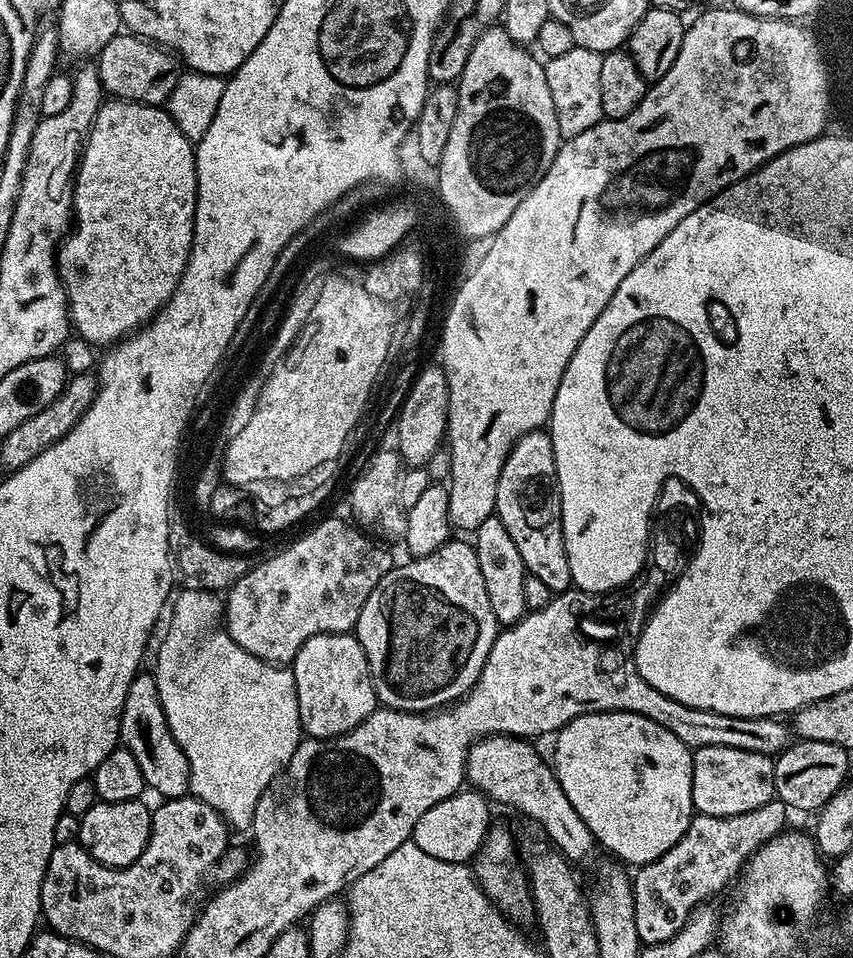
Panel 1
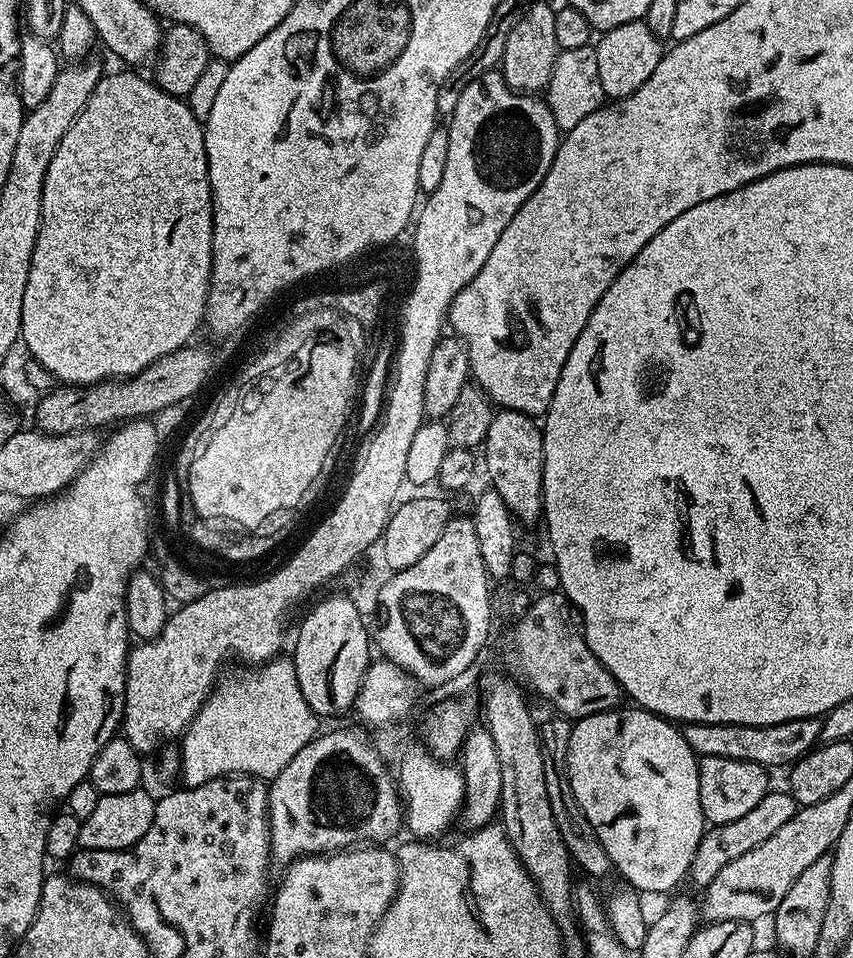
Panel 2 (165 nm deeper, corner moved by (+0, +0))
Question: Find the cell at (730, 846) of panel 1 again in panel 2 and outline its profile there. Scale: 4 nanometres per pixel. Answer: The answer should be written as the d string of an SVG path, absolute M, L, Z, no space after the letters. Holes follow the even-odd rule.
M769 790L744 817L738 818L738 822L726 822L709 827L704 837L698 842L698 850L694 854L694 862L690 862L690 870L687 874L689 881L693 880L700 890L707 888L708 883L722 870L722 866L730 866L734 858L742 858L742 854L754 850L754 846L762 846L766 838L771 838L781 826L786 826L790 818L794 818L797 803L791 792L787 790Z

